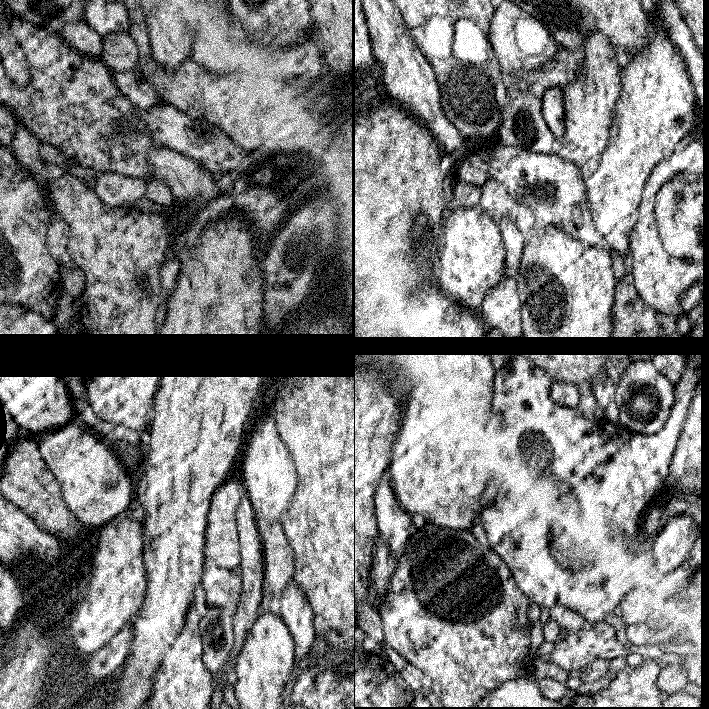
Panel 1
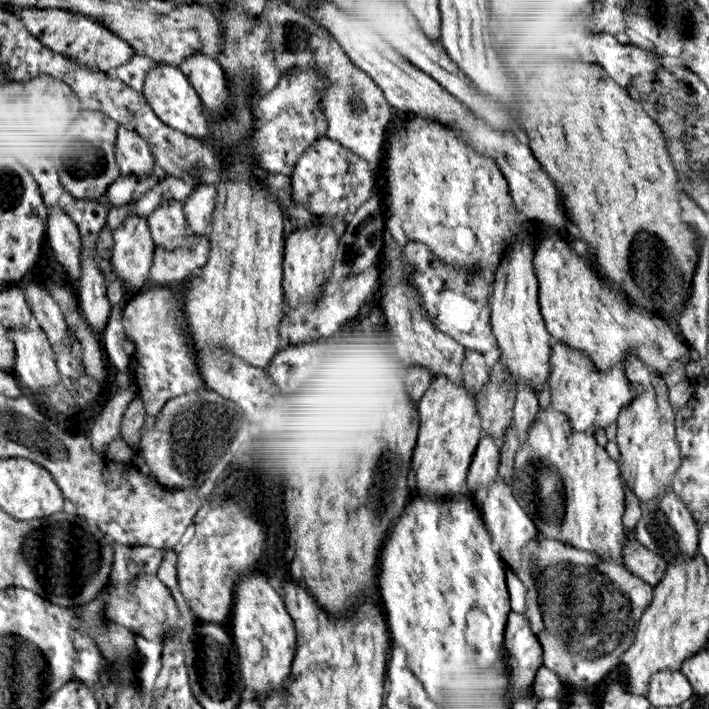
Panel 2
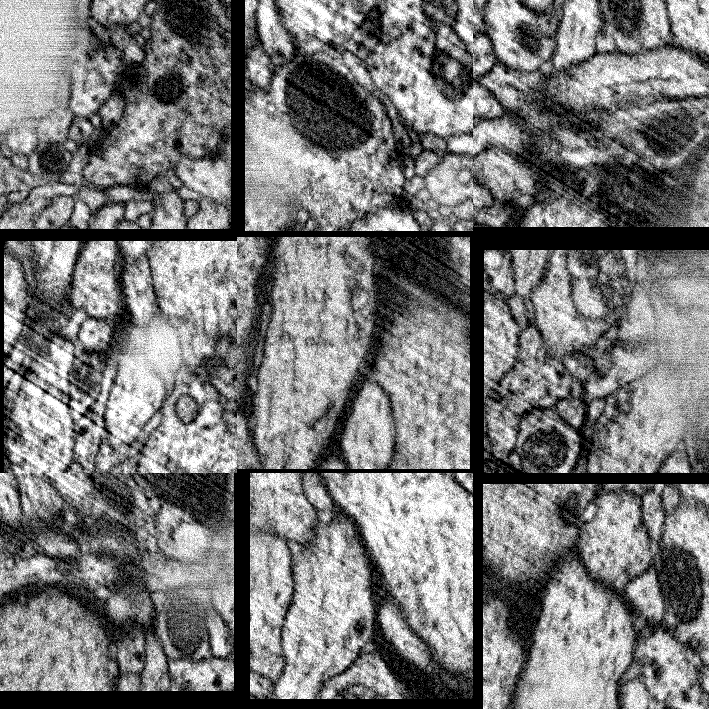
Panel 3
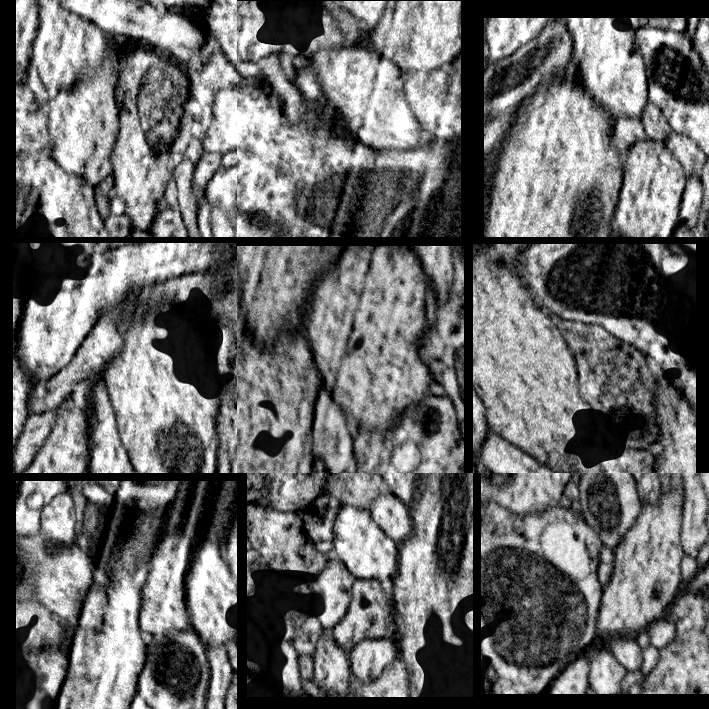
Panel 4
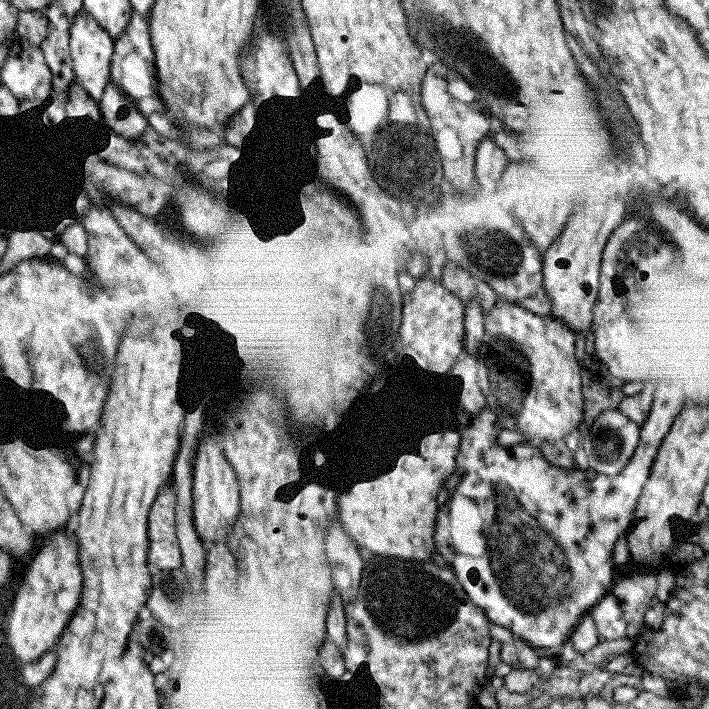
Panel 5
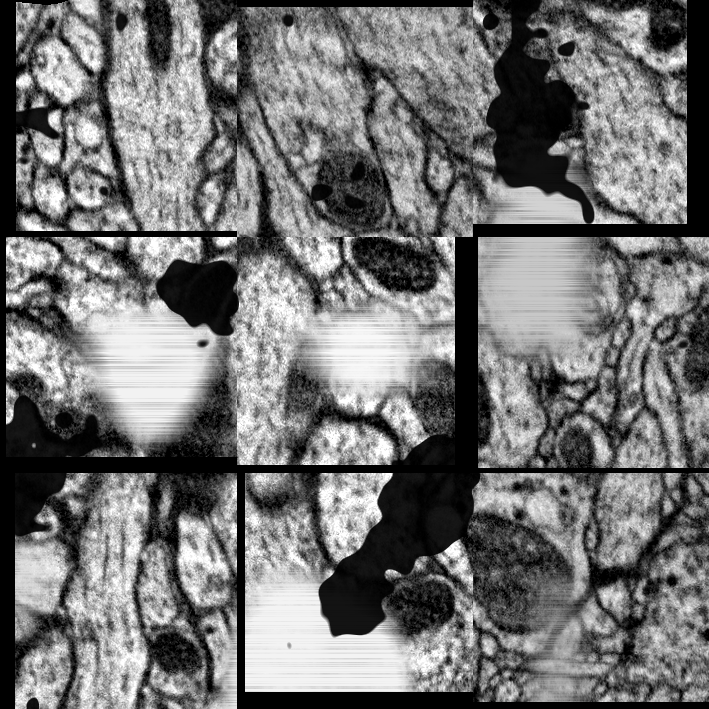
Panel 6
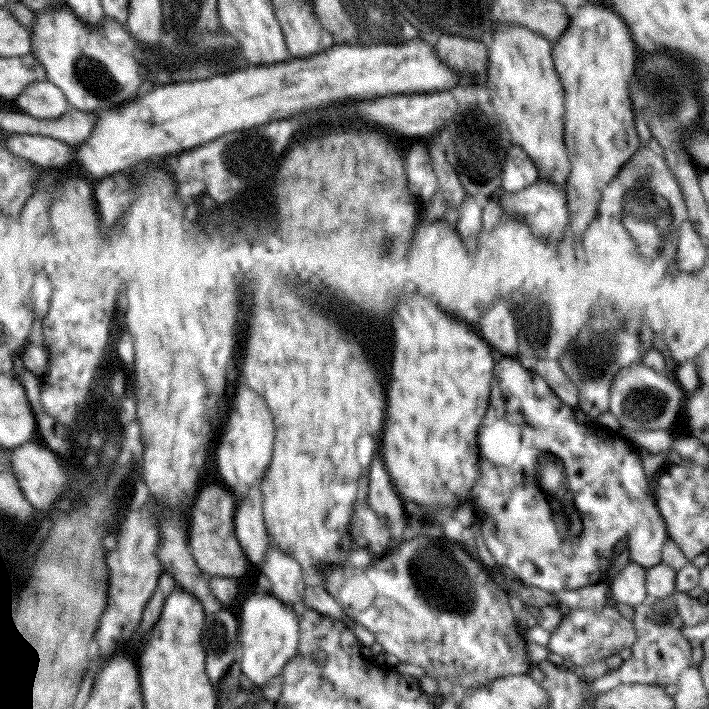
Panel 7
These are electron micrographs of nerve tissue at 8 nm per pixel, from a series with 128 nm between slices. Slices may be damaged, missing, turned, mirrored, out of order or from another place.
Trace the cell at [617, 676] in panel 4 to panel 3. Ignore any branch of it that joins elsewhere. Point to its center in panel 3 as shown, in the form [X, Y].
[54, 129]

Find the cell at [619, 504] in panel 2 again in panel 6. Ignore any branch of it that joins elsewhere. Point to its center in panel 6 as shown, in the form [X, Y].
[489, 401]

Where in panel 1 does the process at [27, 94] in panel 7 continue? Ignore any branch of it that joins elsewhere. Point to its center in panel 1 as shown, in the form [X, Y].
[119, 52]

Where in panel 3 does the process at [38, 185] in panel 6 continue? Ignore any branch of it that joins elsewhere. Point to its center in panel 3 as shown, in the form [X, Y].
[524, 40]

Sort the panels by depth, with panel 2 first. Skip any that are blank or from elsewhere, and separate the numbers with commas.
2, 4, 6, 5, 1, 3, 7

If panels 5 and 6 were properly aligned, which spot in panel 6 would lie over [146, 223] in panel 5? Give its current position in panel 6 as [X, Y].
[101, 264]

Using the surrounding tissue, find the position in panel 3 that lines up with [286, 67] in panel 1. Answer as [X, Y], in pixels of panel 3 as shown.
[666, 105]

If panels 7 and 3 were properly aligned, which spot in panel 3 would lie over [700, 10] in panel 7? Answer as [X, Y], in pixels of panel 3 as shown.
[433, 516]

